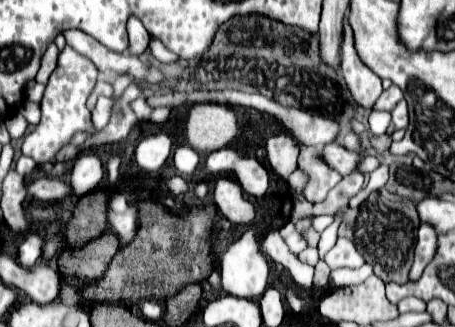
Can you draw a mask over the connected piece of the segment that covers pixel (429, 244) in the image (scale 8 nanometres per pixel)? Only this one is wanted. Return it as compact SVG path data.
M422 224L418 230L418 242L416 242L416 254L414 254L414 264L410 268L408 280L416 282L422 276L422 270L426 268L426 264L434 258L436 252L436 230L428 224Z

